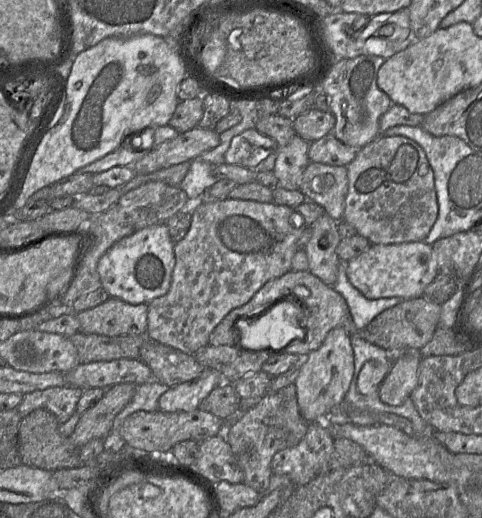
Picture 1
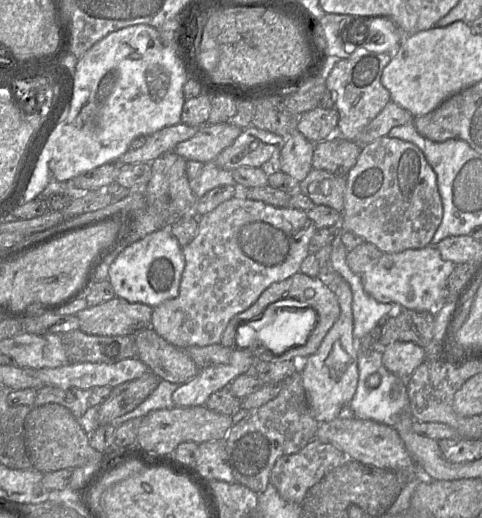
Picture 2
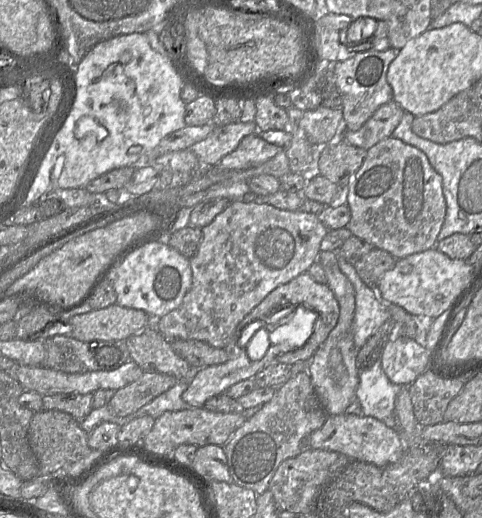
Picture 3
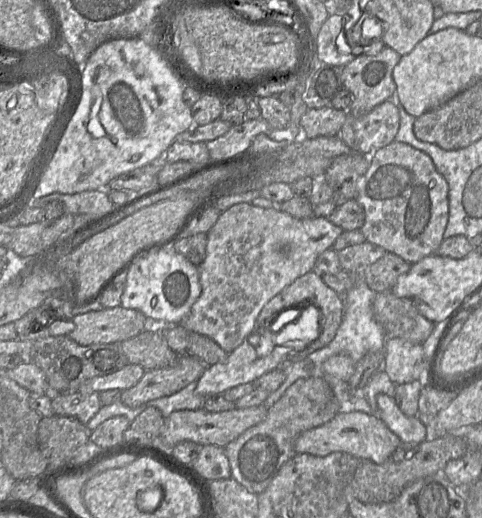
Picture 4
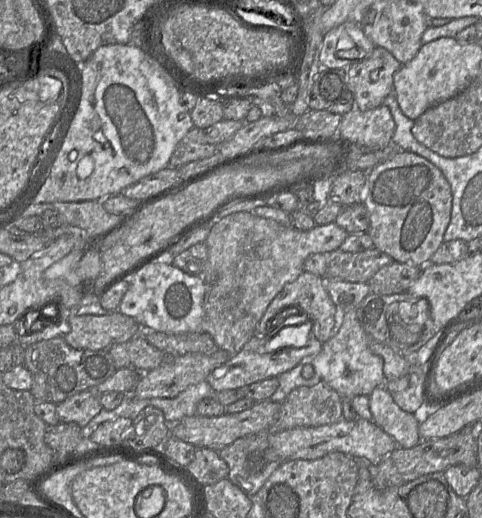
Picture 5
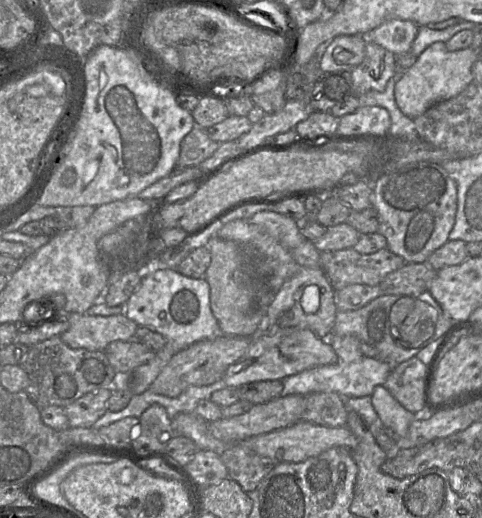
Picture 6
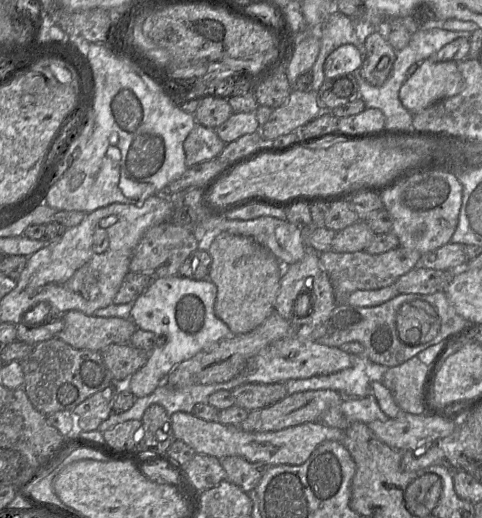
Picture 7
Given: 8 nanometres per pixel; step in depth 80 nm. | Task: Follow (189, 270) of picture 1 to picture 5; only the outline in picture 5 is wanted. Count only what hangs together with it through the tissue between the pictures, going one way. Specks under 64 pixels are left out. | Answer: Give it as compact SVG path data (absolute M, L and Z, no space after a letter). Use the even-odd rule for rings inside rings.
M245 211L231 213L215 221L204 242L207 246L207 259L198 275L206 286L201 332L209 334L218 349L231 355L238 353L255 335L256 327L274 297L287 283L296 280L304 271L305 259L312 254L326 254L338 250L348 235L334 222L315 225L311 230L302 231Z

